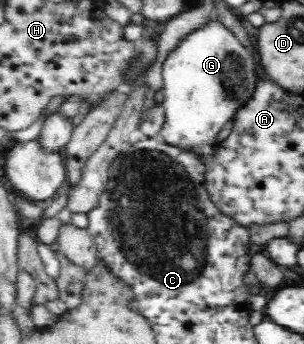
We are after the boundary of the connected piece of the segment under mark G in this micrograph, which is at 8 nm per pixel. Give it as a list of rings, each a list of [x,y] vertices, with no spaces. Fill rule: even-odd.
[[[212,16],[211,22],[188,34],[181,40],[178,46],[170,52],[162,64],[161,74],[163,76],[162,91],[164,93],[164,101],[160,105],[164,108],[165,120],[159,130],[159,139],[175,146],[176,148],[181,148],[182,150],[191,152],[191,154],[195,155],[195,158],[199,158],[202,162],[214,160],[214,158],[216,158],[216,152],[218,152],[218,144],[220,144],[220,142],[218,142],[218,134],[222,132],[222,128],[224,128],[226,124],[231,124],[232,121],[235,120],[235,117],[238,116],[238,112],[241,108],[250,102],[251,94],[254,94],[254,91],[257,90],[256,84],[258,80],[258,70],[255,67],[252,55],[246,51],[246,48],[242,45],[242,42],[234,36],[234,33],[230,32],[222,23],[215,20]]]

